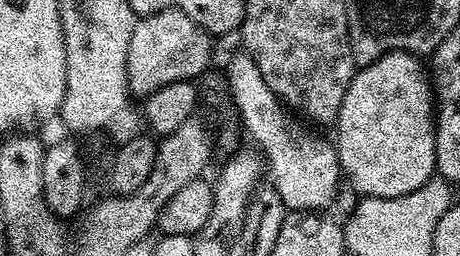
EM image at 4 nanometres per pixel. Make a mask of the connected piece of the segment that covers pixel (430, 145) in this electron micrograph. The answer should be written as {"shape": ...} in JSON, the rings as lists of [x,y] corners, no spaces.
{"shape":[[[389,51],[387,55],[380,56],[376,61],[372,61],[366,67],[361,68],[354,75],[351,83],[344,93],[343,103],[339,107],[339,113],[336,120],[336,128],[338,127],[338,139],[336,138],[336,146],[340,152],[340,162],[342,164],[342,173],[347,183],[353,190],[357,191],[359,196],[365,197],[404,197],[404,193],[412,193],[416,189],[420,189],[420,185],[424,185],[428,180],[435,178],[436,175],[436,137],[434,136],[434,128],[436,126],[436,100],[434,97],[434,89],[432,86],[431,76],[428,74],[426,67],[421,58],[416,55],[410,55],[407,51]]]}

